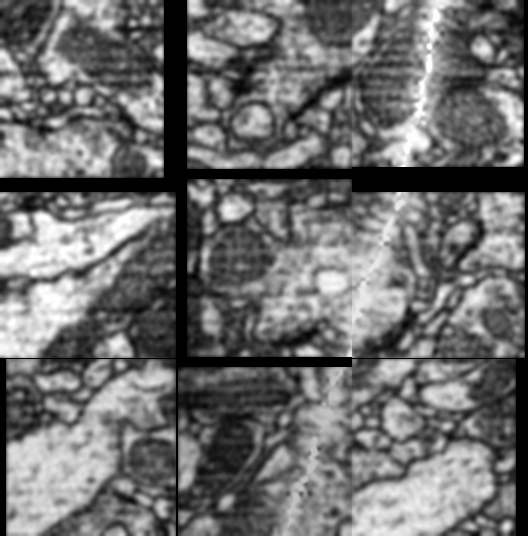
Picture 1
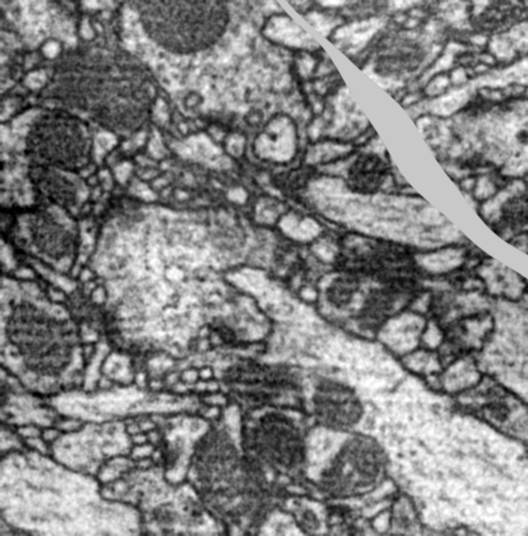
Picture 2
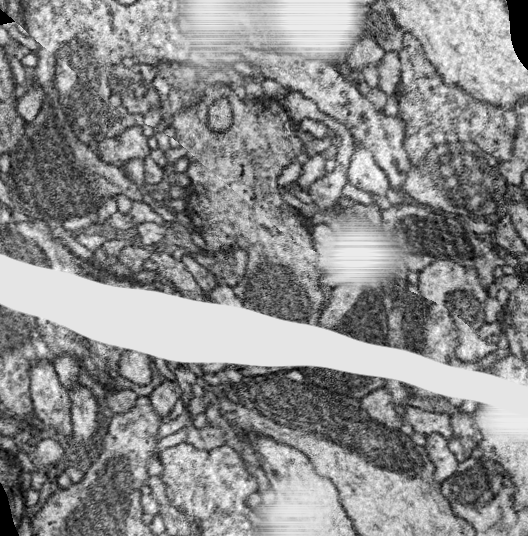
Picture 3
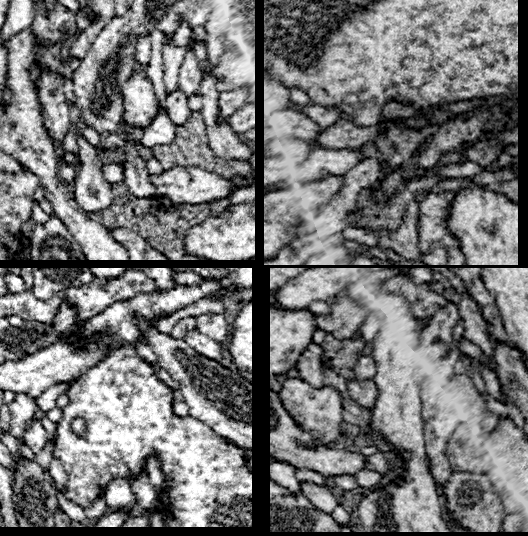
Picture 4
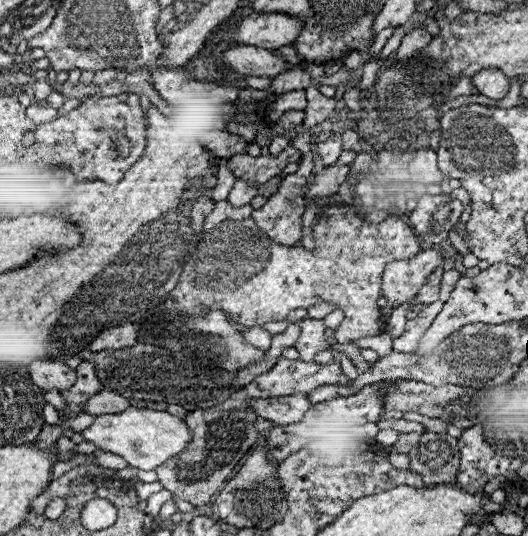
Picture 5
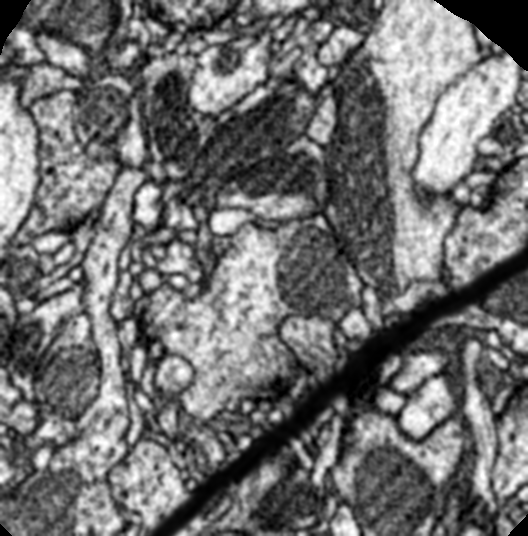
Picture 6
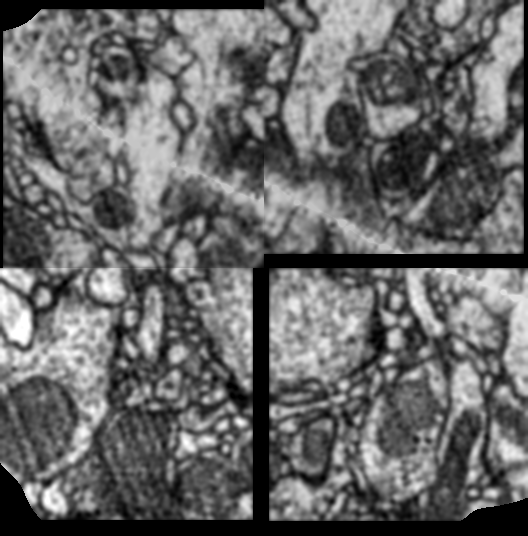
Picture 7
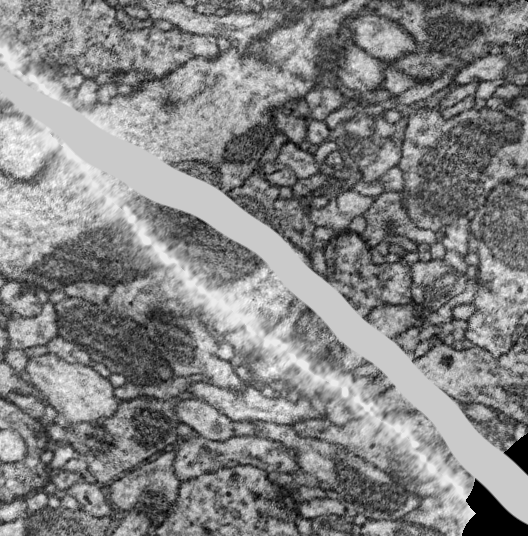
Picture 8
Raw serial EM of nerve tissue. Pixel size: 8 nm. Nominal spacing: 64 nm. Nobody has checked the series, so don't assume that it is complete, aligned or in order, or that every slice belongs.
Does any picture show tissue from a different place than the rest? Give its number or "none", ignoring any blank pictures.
4

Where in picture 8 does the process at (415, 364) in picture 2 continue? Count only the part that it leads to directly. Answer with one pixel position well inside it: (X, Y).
(23, 334)

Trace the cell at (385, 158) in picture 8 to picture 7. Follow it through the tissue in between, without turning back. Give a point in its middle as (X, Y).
(177, 354)

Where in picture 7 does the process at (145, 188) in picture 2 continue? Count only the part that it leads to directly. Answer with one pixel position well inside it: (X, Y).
(215, 397)

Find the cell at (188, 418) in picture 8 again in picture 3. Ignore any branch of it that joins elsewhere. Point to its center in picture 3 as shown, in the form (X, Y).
(362, 170)

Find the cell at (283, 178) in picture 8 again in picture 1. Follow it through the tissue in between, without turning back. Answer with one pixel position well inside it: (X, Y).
(235, 207)

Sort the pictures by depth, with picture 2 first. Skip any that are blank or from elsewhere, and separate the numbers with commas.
2, 7, 1, 3, 6, 5, 8

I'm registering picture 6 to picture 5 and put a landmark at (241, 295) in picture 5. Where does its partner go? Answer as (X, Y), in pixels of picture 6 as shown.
(271, 245)

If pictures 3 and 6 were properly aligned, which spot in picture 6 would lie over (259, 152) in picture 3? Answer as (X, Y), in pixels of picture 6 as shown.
(181, 321)

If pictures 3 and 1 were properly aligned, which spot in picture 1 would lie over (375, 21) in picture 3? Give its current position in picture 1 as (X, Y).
(427, 443)

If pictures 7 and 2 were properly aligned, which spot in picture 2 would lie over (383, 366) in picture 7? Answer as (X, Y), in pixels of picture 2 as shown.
(98, 342)

